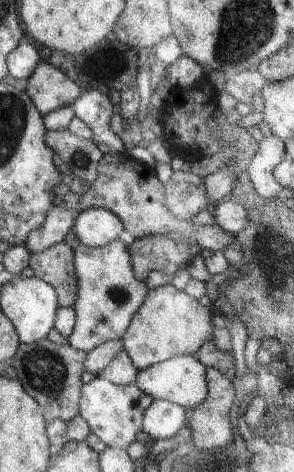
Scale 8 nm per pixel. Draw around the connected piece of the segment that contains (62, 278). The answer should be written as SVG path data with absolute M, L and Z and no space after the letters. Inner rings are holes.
M65 241L42 252L30 251L29 266L34 276L55 289L59 308L73 308L78 296L74 251Z

